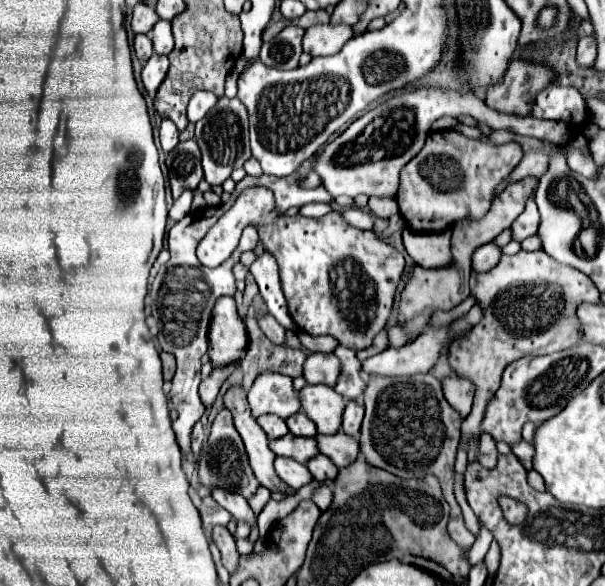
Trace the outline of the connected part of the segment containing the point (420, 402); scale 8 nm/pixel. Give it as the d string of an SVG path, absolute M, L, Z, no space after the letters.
M430 373L414 377L370 377L364 391L364 405L366 417L362 423L360 451L364 453L366 463L386 469L402 479L422 479L428 473L436 475L452 509L448 533L460 547L468 549L476 537L466 529L452 489L454 461L464 417L444 399L440 381Z

